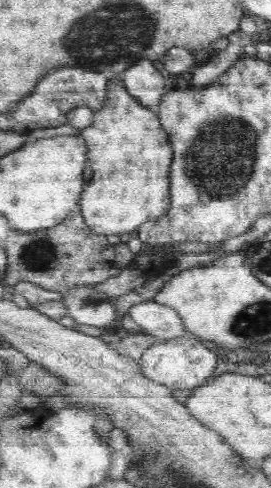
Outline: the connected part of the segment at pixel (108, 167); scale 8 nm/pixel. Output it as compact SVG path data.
M125 86L123 87L109 87L107 94L106 105L99 111L94 112L93 122L91 125L86 127L80 133L82 138L85 140L85 145L87 148L87 161L89 161L89 167L93 171L93 175L83 188L83 191L80 195L80 200L78 206L81 210L81 215L83 216L84 222L87 224L87 227L91 228L91 231L95 235L113 235L113 234L123 234L131 233L135 231L140 225L143 225L146 221L157 219L161 217L170 206L170 179L169 179L169 167L171 167L171 157L173 157L173 148L171 147L169 139L169 134L162 128L160 119L158 118L157 113L154 109L147 108L135 98L133 95L129 95Z

